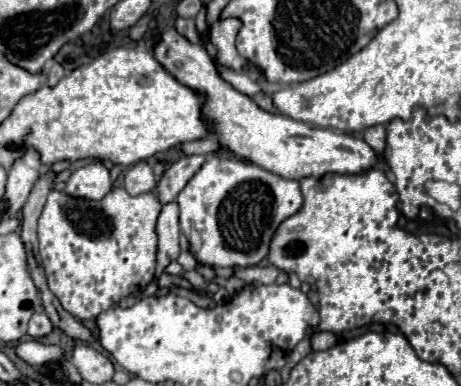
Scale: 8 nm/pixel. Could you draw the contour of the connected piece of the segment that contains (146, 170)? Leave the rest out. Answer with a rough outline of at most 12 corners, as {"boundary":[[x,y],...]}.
{"boundary":[[148,162],[134,164],[124,186],[132,196],[154,190],[156,180]]}

